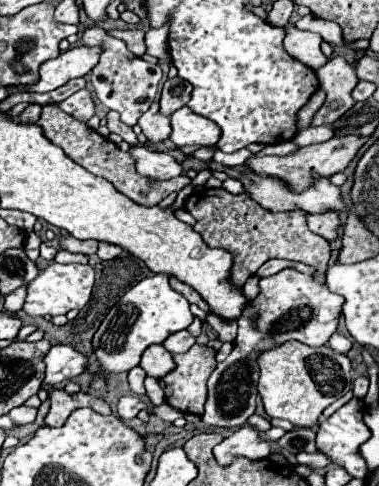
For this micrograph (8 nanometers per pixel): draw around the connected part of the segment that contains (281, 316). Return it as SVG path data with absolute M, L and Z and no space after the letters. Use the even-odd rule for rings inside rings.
M288 267L288 269L278 271L276 275L260 279L260 289L262 289L260 295L248 307L248 313L244 313L244 317L240 317L240 321L238 321L238 337L234 341L234 349L232 349L230 357L226 357L226 361L218 363L218 367L212 373L212 377L208 379L208 401L206 401L206 411L202 415L202 421L206 425L232 427L232 429L238 429L238 427L246 425L248 417L256 409L256 397L258 397L258 391L256 391L256 381L258 381L256 357L264 349L270 349L272 345L280 345L280 343L290 341L290 339L296 339L296 341L300 341L304 345L310 345L310 347L320 347L320 345L324 345L332 337L332 333L338 327L338 319L342 315L344 297L328 291L328 287L324 283L316 281L314 277L302 275L296 269ZM252 315L258 315L258 319L252 321L250 319Z

